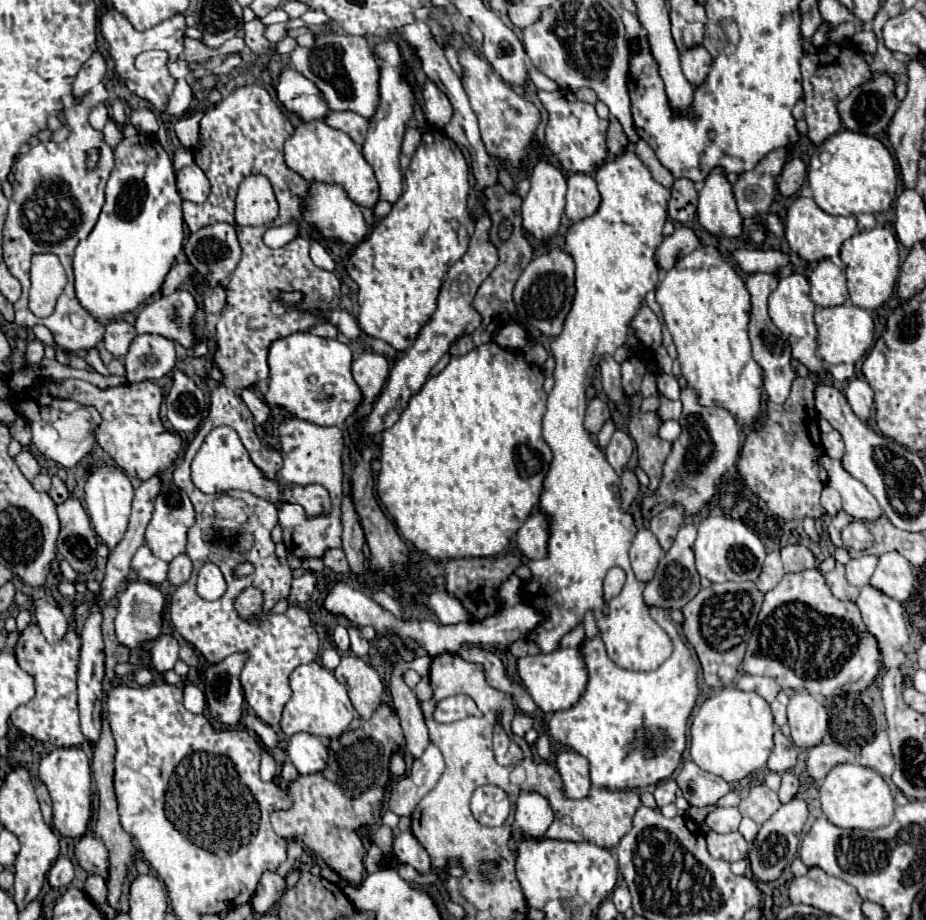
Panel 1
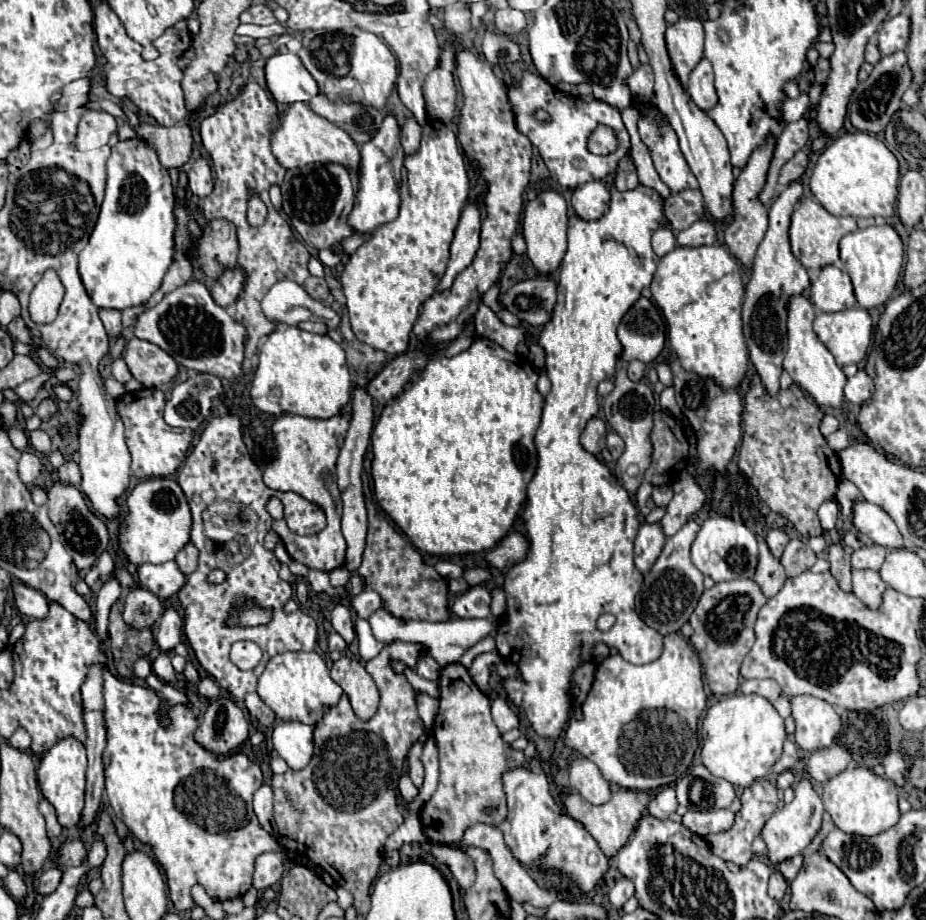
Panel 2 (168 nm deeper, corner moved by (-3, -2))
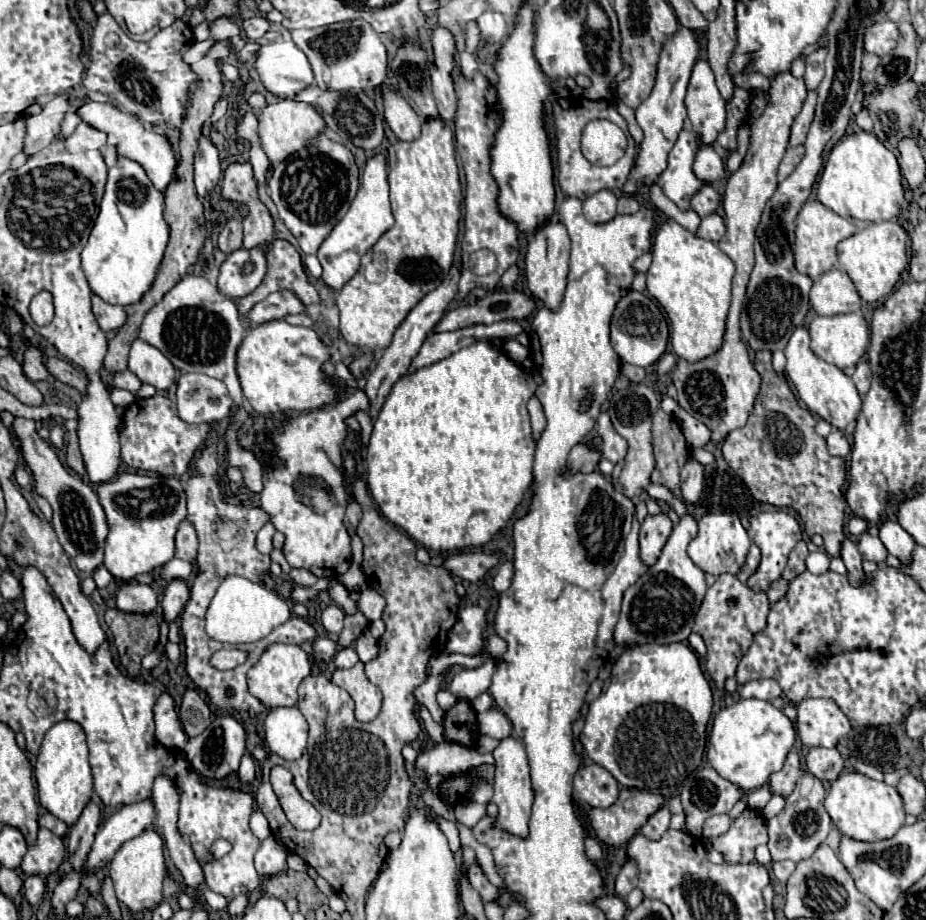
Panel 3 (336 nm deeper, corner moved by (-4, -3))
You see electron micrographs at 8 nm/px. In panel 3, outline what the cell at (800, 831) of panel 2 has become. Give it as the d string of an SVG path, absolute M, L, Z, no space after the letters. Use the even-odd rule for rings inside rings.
M803 772L793 794L787 798L785 808L771 820L767 820L767 830L769 830L769 852L773 862L779 860L805 860L809 858L817 846L827 838L831 830L831 818L827 810L823 808L823 798L825 798L825 786L819 778L815 778L811 772ZM785 836L785 838L781 838Z

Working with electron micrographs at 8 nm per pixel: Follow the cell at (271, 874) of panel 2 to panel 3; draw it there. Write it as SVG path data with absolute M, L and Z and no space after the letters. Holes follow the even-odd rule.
M273 836L265 838L255 854L255 868L261 878L269 878L287 866L287 850Z

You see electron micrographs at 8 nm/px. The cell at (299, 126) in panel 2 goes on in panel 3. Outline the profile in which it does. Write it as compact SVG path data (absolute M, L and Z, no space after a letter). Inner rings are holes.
M291 98L279 100L275 104L267 104L259 112L257 120L259 120L257 134L261 140L261 148L271 164L283 162L289 154L295 154L297 150L301 150L301 146L305 146L305 142L317 138L317 134L325 128L325 120L321 118L321 114L317 114L317 110L313 110L313 106L305 102L295 102Z

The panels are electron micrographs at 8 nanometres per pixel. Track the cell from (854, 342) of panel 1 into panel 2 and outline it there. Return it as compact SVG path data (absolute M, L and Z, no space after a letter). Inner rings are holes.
M852 307L838 313L818 313L814 331L840 367L860 363L872 339L872 319L866 309Z

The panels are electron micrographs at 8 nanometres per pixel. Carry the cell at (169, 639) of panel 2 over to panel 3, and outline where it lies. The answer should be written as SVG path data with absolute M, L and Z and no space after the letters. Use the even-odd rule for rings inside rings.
M171 580L165 588L165 596L163 596L163 616L167 618L167 622L177 620L179 612L183 610L185 602L189 600L189 586L185 580Z

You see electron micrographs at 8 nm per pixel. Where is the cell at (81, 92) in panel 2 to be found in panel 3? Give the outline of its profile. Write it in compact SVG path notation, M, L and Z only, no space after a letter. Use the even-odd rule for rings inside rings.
M61 94L55 96L51 102L47 102L41 107L39 114L30 115L28 113L25 120L25 146L23 152L27 156L33 156L35 152L43 150L45 146L49 146L55 136L59 134L59 124L65 116L67 110L71 110L69 104L69 96Z

